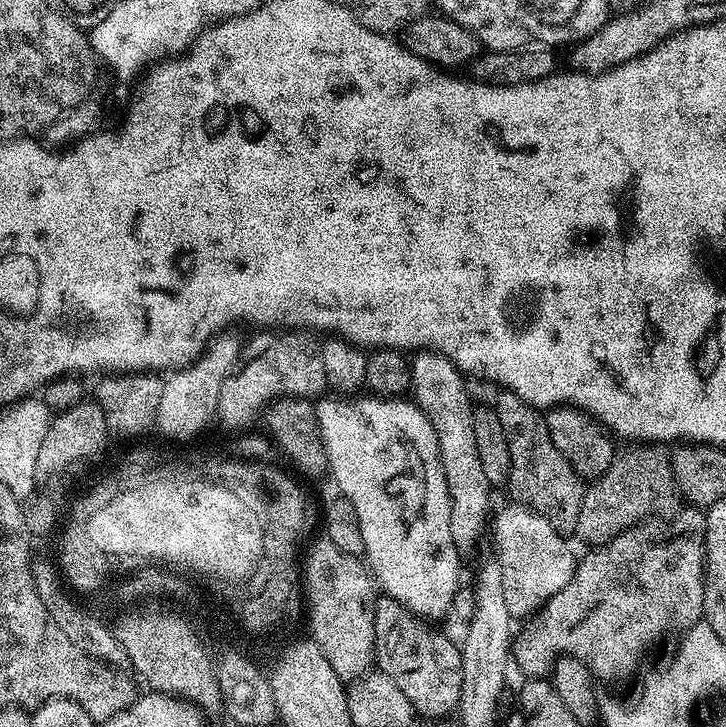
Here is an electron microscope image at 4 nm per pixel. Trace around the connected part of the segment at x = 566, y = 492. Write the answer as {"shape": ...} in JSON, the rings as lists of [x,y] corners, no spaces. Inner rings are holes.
{"shape":[[[507,390],[501,391],[494,407],[506,433],[506,446],[510,446],[510,474],[506,488],[512,491],[511,499],[545,516],[561,536],[571,537],[578,526],[578,513],[582,510],[586,491],[585,481],[576,473],[574,466],[566,462],[562,450],[554,446],[541,409],[518,398],[516,392]]]}

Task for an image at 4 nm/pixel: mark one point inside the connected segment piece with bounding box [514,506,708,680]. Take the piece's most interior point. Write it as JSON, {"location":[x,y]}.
{"location":[649,581]}

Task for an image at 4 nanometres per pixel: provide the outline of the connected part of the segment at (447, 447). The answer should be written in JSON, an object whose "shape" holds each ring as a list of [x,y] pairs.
{"shape":[[[420,350],[411,357],[410,360],[412,366],[412,387],[410,389],[411,399],[415,402],[420,409],[422,409],[428,416],[428,421],[434,426],[436,433],[438,434],[438,444],[440,446],[440,457],[442,458],[442,466],[444,467],[444,473],[446,474],[446,486],[448,487],[448,493],[452,499],[452,514],[450,516],[450,532],[454,534],[454,542],[457,548],[461,550],[467,550],[467,548],[472,548],[476,544],[476,539],[480,536],[480,531],[485,531],[486,523],[489,521],[490,512],[488,516],[488,491],[490,491],[490,485],[488,479],[486,478],[485,472],[482,470],[482,461],[478,458],[478,442],[474,442],[474,418],[472,417],[473,403],[471,398],[468,396],[468,391],[464,385],[466,376],[465,373],[461,372],[457,368],[456,363],[452,360],[448,360],[447,357],[441,352],[435,352],[433,350]]]}

